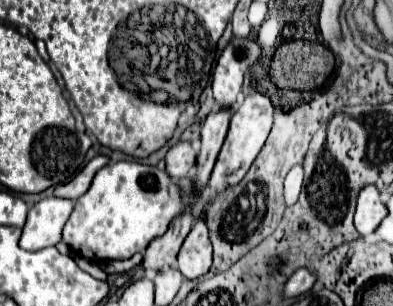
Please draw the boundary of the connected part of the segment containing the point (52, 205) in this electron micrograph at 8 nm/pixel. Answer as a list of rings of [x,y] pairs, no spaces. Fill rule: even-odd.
[[[49,195],[28,211],[20,237],[20,247],[26,251],[40,251],[62,241],[62,227],[74,209],[74,201]]]

